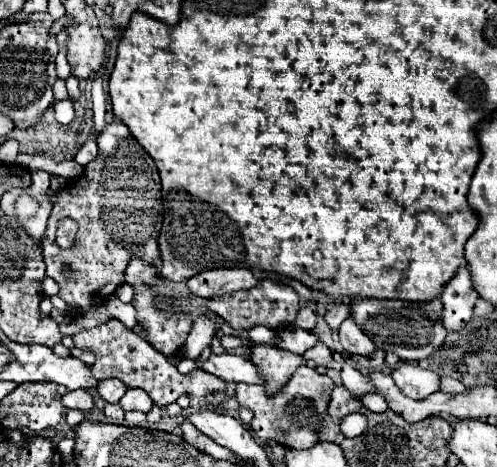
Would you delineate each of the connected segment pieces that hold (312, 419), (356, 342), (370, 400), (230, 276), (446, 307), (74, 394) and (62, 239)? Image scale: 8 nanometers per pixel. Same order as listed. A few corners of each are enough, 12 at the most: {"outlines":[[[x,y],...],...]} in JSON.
{"outlines":[[[303,365],[267,397],[237,385],[263,443],[309,449],[333,381]],[[351,321],[339,327],[347,353],[371,355],[375,343]],[[377,393],[361,399],[369,411],[387,411],[385,399]],[[211,269],[187,281],[197,297],[257,283],[249,269]],[[461,267],[441,293],[443,327],[461,331],[477,291]],[[69,391],[63,395],[67,409],[93,409],[93,397],[83,391]],[[77,221],[57,223],[57,245],[71,248],[77,233]]]}

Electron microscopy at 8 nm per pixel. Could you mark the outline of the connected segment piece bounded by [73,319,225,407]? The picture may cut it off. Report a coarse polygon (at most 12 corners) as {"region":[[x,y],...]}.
{"region":[[117,319],[73,335],[95,353],[95,379],[117,377],[161,407],[225,391],[193,369],[181,375]]}

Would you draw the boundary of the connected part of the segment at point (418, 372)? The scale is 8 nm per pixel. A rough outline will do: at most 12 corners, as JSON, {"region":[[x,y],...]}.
{"region":[[399,365],[391,377],[417,401],[439,391],[433,371]]}

